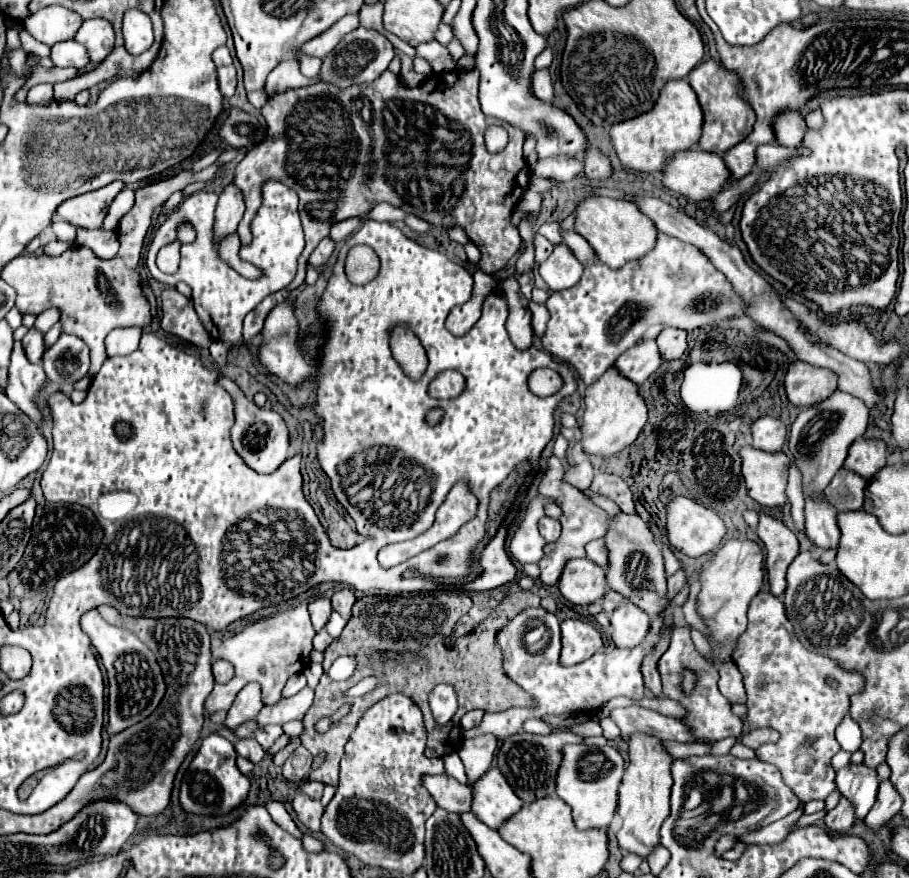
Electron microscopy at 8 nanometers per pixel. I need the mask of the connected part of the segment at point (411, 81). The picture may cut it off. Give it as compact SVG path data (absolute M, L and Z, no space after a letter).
M401 54L401 72L399 72L399 76L401 76L401 80L403 80L403 84L405 86L419 86L425 78L423 76L419 76L415 70L413 70L413 60L409 58L409 56L405 56L405 54Z

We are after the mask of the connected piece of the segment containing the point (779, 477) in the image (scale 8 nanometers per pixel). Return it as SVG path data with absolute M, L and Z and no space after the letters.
M751 446L741 448L743 458L743 476L747 492L761 506L779 508L787 504L787 476L791 458L785 452L769 454Z

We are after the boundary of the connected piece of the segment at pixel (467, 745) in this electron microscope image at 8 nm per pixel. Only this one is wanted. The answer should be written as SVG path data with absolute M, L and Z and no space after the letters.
M487 734L477 738L465 738L457 754L465 764L469 786L473 786L475 780L479 780L491 768L495 754L495 736Z

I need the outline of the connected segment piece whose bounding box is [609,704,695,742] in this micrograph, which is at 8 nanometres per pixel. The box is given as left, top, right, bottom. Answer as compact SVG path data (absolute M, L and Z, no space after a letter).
M628 706L613 708L609 718L617 724L621 736L627 738L631 734L649 734L659 740L677 740L677 742L695 742L693 734L685 724L681 724L675 718L663 716L655 710L643 708L643 706Z

